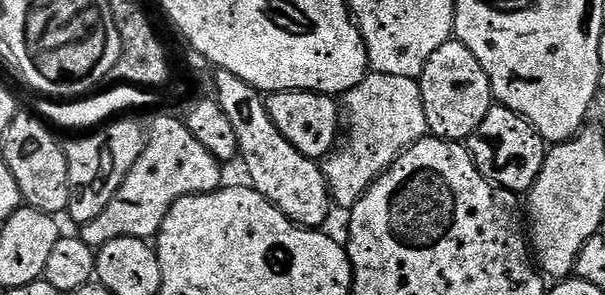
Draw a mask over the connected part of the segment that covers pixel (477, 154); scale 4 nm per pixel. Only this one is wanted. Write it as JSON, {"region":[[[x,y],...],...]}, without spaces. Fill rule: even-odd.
{"region":[[[492,106],[489,114],[485,114],[485,122],[481,122],[481,126],[477,126],[475,133],[465,141],[465,147],[485,179],[516,194],[530,192],[549,151],[543,137],[531,127],[530,122],[502,106]]]}

